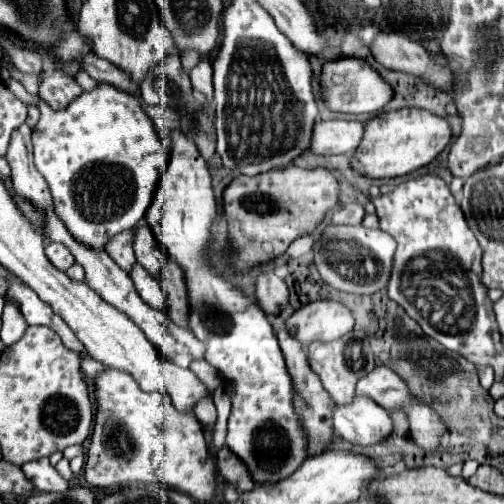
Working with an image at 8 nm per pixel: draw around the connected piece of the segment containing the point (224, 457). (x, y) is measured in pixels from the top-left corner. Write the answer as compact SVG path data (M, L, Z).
M226 446L216 454L216 466L218 466L218 474L238 492L248 492L254 488L254 482L246 466Z

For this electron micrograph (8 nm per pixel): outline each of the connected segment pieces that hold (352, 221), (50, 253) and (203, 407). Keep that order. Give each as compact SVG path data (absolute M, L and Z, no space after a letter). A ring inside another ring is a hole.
M360 204L340 206L328 220L328 226L358 226L364 218L364 208Z
M50 242L46 246L46 256L48 260L60 268L60 270L68 270L72 264L74 264L74 256L68 252L68 248L64 244L56 244L56 242Z
M200 398L200 402L194 406L194 412L196 412L196 418L202 422L204 428L210 428L214 426L216 422L216 406L212 402L212 398Z

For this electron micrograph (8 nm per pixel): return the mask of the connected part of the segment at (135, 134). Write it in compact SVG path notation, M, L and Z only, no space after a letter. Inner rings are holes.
M98 82L94 90L84 90L72 100L72 104L68 104L68 108L52 110L44 100L40 100L38 108L42 116L32 130L34 162L36 170L50 186L56 214L76 240L92 248L104 248L114 234L134 228L144 218L148 206L152 204L156 182L160 180L170 156L170 138L158 136L154 120L150 120L142 110L140 96L124 92L108 82Z

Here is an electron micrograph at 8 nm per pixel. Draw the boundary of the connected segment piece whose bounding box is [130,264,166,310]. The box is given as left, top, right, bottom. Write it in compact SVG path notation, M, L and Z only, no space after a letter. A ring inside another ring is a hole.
M136 264L134 270L130 272L130 276L132 276L132 282L134 282L140 298L148 306L152 306L156 310L164 310L166 308L166 294L160 290L160 284L152 274L148 274L140 264Z

